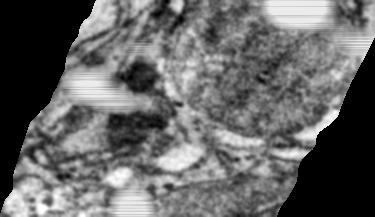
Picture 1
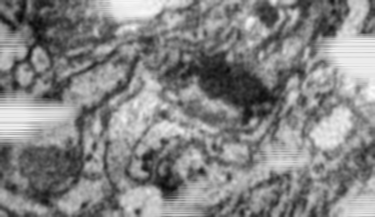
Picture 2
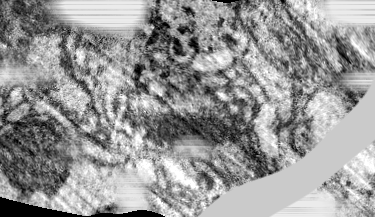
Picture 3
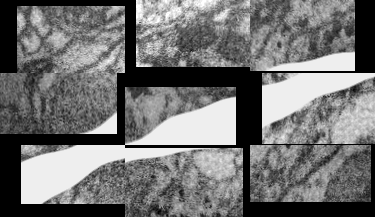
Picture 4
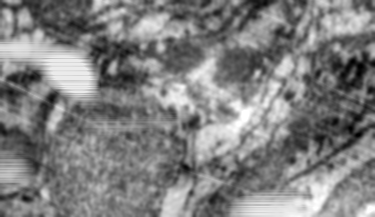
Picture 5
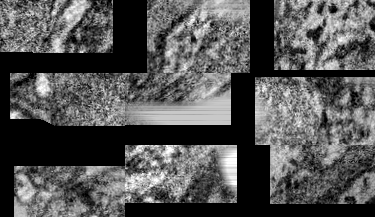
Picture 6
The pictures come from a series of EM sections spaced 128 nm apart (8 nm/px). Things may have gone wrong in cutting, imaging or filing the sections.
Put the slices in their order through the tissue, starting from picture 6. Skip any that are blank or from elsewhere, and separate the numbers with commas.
6, 1, 5, 4, 3, 2

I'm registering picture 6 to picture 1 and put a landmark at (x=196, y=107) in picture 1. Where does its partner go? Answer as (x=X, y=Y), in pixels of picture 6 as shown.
(x=309, y=122)

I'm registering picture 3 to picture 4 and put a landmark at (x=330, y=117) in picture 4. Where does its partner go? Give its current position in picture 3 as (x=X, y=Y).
(x=297, y=130)

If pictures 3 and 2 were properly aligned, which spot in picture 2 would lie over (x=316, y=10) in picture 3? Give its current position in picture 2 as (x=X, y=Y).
(x=330, y=207)

